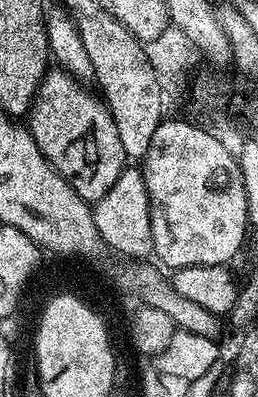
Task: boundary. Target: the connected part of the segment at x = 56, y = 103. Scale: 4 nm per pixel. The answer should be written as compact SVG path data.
M63 69L48 71L32 99L30 132L44 158L68 178L77 195L86 203L95 203L114 187L114 179L126 168L126 156L111 113L83 89Z

